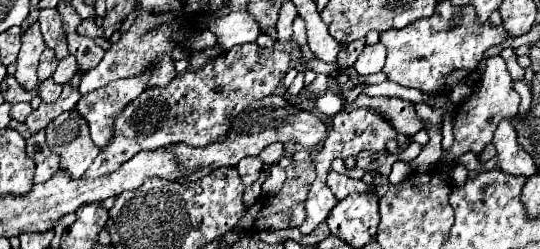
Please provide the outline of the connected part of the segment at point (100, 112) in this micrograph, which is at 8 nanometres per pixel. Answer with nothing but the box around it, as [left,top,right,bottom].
[76,70,150,148]

